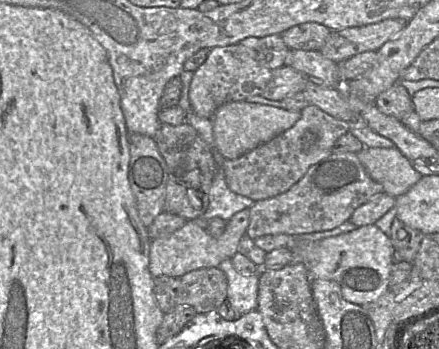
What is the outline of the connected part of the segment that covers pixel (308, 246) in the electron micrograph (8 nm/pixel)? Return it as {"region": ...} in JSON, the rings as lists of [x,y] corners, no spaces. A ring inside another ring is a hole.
{"region":[[[376,224],[358,227],[350,232],[318,241],[295,241],[292,246],[294,260],[304,264],[311,279],[336,282],[343,298],[351,303],[363,305],[379,298],[389,288],[389,277],[394,262],[394,246],[390,236],[382,232]]]}

